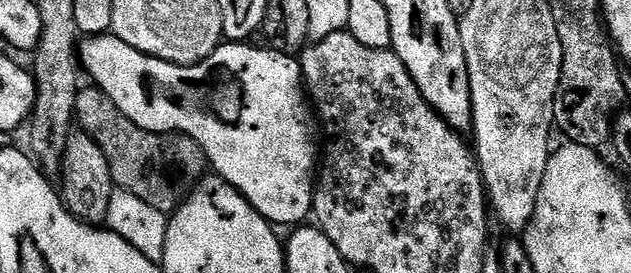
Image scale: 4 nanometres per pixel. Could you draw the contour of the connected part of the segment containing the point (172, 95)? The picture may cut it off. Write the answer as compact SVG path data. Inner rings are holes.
M99 36L87 37L81 43L80 57L82 59L83 71L88 75L89 81L91 78L94 81L91 83L97 89L103 90L108 96L108 100L112 100L112 104L116 104L116 108L120 108L120 112L124 112L124 116L128 116L128 120L132 120L132 124L136 124L148 132L156 132L157 134L186 134L189 138L195 138L200 144L202 151L205 152L207 163L212 167L213 173L217 177L223 178L228 184L235 186L250 201L252 208L256 208L256 212L260 212L260 216L264 216L274 226L281 226L280 224L298 226L305 223L311 217L314 209L314 188L316 185L314 126L316 130L316 118L312 113L312 106L308 101L307 91L304 89L304 79L299 59L289 54L279 54L277 50L269 48L261 50L258 46L250 45L254 44L223 44L212 52L212 56L205 58L203 62L198 62L194 66L181 66L175 62L148 56L144 52L124 44L124 40L119 38Z

